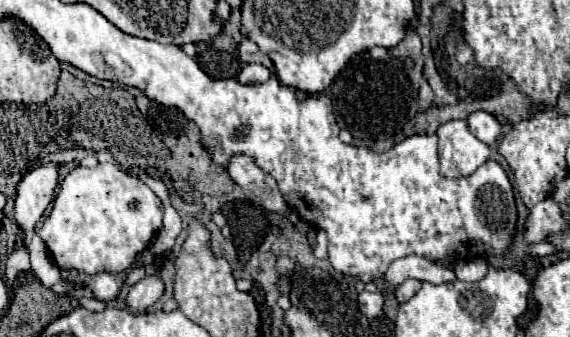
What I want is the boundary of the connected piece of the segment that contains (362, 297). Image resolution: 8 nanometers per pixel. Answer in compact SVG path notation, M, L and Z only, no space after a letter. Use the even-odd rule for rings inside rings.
M362 290L358 294L358 306L360 306L362 314L366 314L370 320L380 318L382 316L382 306L384 306L384 296L378 294L378 292Z

